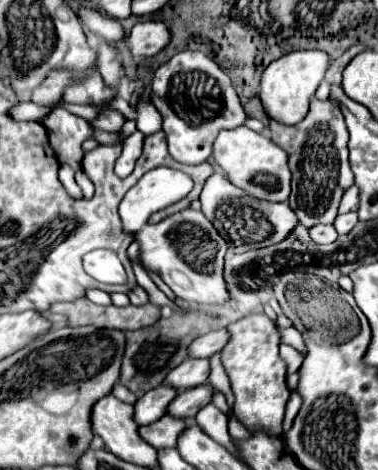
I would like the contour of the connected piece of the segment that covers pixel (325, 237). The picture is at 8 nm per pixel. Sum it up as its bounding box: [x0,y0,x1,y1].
[309,226,339,244]

